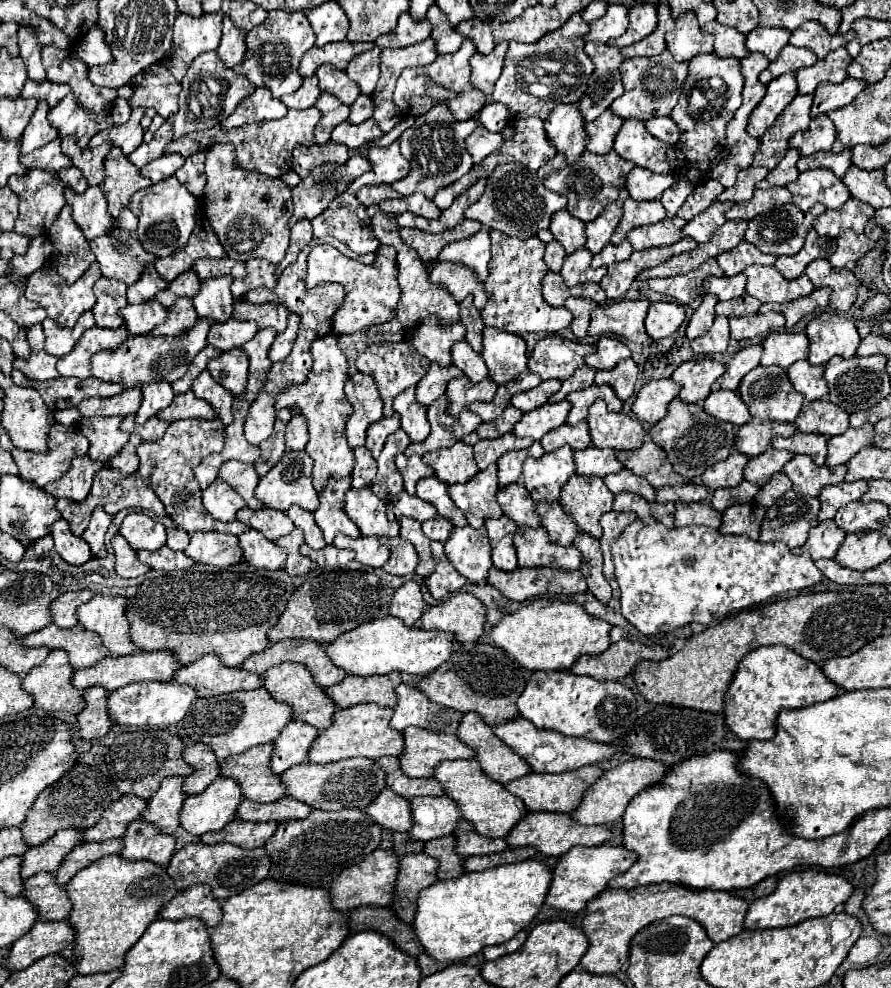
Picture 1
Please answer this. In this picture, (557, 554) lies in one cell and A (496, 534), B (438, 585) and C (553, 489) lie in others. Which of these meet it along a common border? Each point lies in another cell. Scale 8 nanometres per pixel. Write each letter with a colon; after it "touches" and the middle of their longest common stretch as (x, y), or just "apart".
A: touches (514, 546)
B: apart
C: apart

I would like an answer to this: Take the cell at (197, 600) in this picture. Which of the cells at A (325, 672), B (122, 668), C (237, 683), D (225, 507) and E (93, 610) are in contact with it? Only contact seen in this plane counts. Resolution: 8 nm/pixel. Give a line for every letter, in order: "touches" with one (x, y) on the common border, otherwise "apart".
A: touches (256, 653)
B: touches (164, 649)
C: touches (214, 654)
D: apart
E: touches (130, 625)

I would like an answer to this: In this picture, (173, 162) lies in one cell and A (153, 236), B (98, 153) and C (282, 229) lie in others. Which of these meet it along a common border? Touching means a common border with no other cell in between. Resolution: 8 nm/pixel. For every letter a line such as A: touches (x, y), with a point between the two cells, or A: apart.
A: touches (164, 179)
B: apart
C: apart

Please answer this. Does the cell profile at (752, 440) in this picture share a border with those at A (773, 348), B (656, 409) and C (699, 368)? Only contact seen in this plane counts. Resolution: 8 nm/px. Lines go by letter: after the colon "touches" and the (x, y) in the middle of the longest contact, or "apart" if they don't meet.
A: apart
B: apart
C: apart

